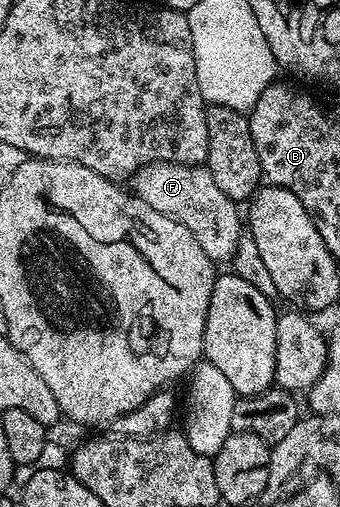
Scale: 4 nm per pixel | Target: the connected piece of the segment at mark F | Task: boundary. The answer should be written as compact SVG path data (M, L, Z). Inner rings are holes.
M155 159L153 163L140 164L131 176L131 183L136 198L146 201L150 209L158 209L158 213L166 213L166 217L186 225L213 263L223 264L223 259L224 262L231 260L236 254L242 234L242 211L236 208L239 207L237 200L228 199L226 193L218 189L207 166Z

